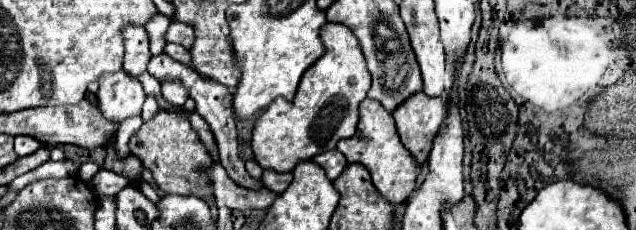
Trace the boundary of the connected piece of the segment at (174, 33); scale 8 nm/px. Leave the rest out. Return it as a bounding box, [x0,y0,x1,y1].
[167,22,195,48]

